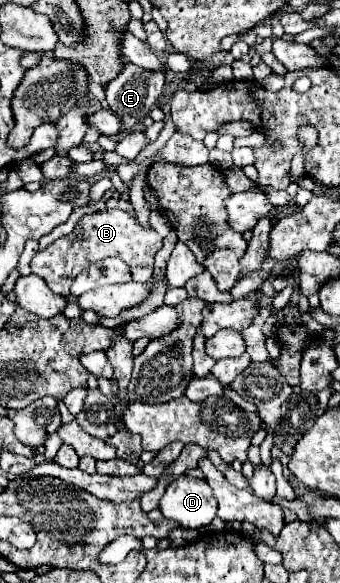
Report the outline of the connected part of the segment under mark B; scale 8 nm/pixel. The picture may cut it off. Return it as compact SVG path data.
M105 207L95 213L83 215L77 221L73 233L53 241L47 249L39 251L31 259L31 271L35 275L39 275L41 279L45 279L45 283L49 285L49 289L53 293L69 297L69 287L71 287L75 275L79 275L79 271L87 269L91 263L95 263L99 259L119 257L121 261L125 261L129 265L133 281L145 283L147 279L151 279L153 257L161 245L163 245L163 237L155 229L141 227L137 217L129 215L123 209L107 209Z

